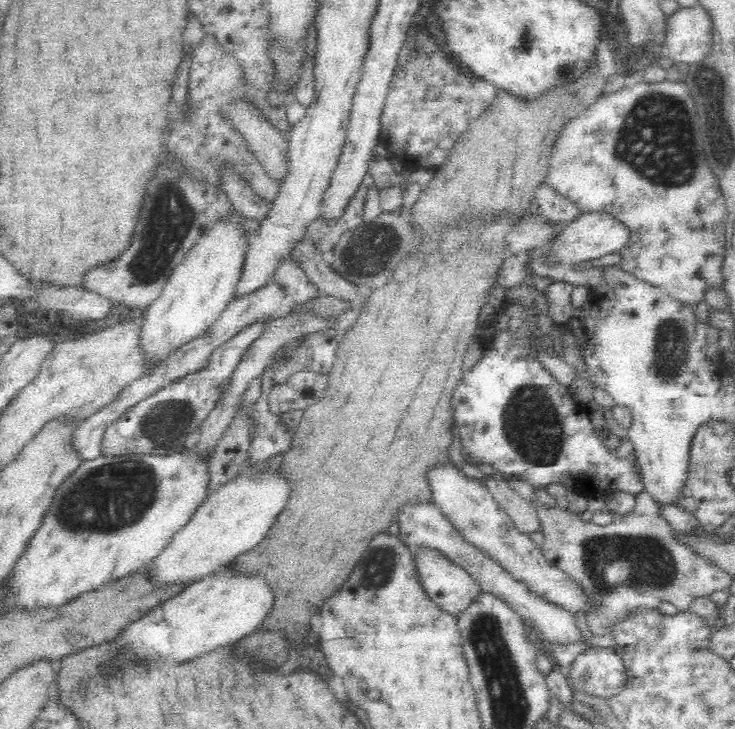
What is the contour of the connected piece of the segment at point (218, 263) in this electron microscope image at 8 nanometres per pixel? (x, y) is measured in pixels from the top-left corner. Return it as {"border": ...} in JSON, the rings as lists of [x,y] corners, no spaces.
{"border":[[[234,207],[218,215],[172,268],[168,280],[159,290],[160,296],[144,308],[142,337],[146,351],[154,357],[155,365],[170,351],[190,342],[204,327],[214,324],[236,296],[252,236],[246,230],[246,218]]]}

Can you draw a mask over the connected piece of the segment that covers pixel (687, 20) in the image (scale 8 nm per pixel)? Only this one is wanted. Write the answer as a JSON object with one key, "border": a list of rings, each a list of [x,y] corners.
{"border":[[[696,3],[668,15],[665,45],[674,64],[698,66],[711,51],[712,27],[706,9]]]}

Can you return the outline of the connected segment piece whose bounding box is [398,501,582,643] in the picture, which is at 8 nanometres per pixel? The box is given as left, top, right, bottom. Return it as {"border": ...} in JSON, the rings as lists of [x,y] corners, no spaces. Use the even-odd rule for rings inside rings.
{"border":[[[419,501],[416,507],[404,508],[400,514],[400,534],[402,542],[407,544],[427,545],[429,548],[440,549],[441,552],[458,567],[461,567],[468,577],[478,585],[481,592],[490,592],[500,597],[520,617],[527,622],[533,622],[550,642],[570,642],[582,639],[580,630],[575,624],[575,616],[556,607],[555,604],[540,598],[524,587],[524,584],[510,577],[500,565],[490,559],[482,549],[468,542],[461,536],[460,531],[444,516],[436,504]]]}

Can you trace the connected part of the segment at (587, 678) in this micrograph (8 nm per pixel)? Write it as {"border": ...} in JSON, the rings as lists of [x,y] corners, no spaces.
{"border":[[[590,646],[574,660],[567,677],[572,689],[582,688],[610,700],[627,689],[626,674],[626,665],[614,647]]]}

